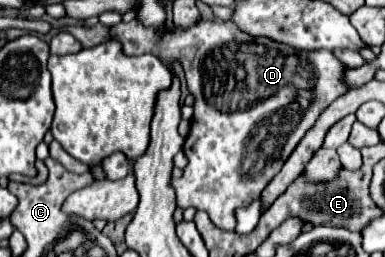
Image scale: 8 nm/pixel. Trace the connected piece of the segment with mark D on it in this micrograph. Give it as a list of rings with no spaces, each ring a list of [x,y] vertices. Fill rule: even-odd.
[[[136,19],[130,23],[118,23],[110,27],[110,35],[124,45],[126,55],[144,55],[152,53],[164,63],[180,63],[186,75],[188,91],[196,97],[194,117],[190,133],[184,141],[184,155],[188,165],[184,175],[172,181],[176,193],[176,207],[180,209],[202,209],[214,219],[214,225],[222,231],[236,229],[234,211],[248,207],[256,201],[270,183],[270,179],[282,169],[284,161],[290,157],[294,147],[302,141],[302,135],[314,127],[314,119],[334,101],[338,95],[348,91],[342,83],[344,65],[330,51],[296,51],[290,45],[266,39],[252,37],[244,33],[236,23],[228,21],[198,21],[190,29],[176,27],[172,33],[164,27],[146,27]]]

